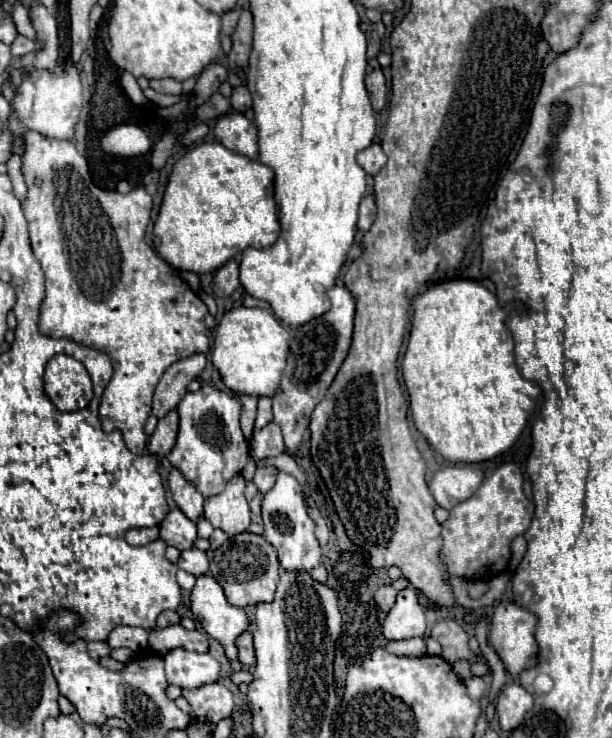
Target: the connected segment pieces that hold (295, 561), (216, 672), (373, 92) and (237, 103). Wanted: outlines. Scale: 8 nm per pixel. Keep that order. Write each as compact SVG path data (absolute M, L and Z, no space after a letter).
M278 473L276 485L264 495L262 501L262 519L264 519L264 539L278 551L278 561L284 569L304 569L310 571L320 563L322 549L314 545L316 523L308 515L308 503L302 485L290 473Z
M174 649L164 655L166 679L180 689L200 689L220 679L220 663L210 653Z
M374 69L368 77L366 77L366 89L370 93L370 101L374 111L380 111L386 103L386 81L380 69Z
M240 85L240 87L234 89L234 93L230 97L230 103L232 103L232 109L238 111L238 113L244 113L244 111L252 109L252 95L246 89L246 85Z

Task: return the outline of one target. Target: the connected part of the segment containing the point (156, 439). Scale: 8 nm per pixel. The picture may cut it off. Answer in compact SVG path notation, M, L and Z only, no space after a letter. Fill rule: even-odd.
M170 411L166 417L158 419L156 431L150 437L150 453L154 455L168 455L170 449L176 443L176 435L178 435L178 411Z

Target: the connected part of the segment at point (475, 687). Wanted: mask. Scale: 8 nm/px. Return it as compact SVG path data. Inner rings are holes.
M480 677L466 679L466 681L464 681L464 685L468 687L468 695L470 695L472 699L480 699L480 697L482 697L482 693L484 693L484 689L486 689L484 679L480 679Z

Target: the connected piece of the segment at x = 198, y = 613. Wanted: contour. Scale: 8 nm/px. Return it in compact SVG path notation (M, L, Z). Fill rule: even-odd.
M202 575L202 577L196 579L196 585L194 585L194 589L192 589L192 597L190 597L190 599L192 599L190 609L192 609L194 617L200 621L200 625L204 627L204 631L206 631L210 637L214 637L216 641L220 641L220 645L222 645L224 651L226 651L226 657L228 657L230 661L234 661L234 659L238 657L236 639L238 639L244 631L248 631L250 625L252 625L250 619L248 619L248 615L246 615L246 609L230 605L228 599L226 599L226 595L224 595L224 589L222 589L222 587L218 585L218 581L216 581L214 577L210 577L210 575Z

